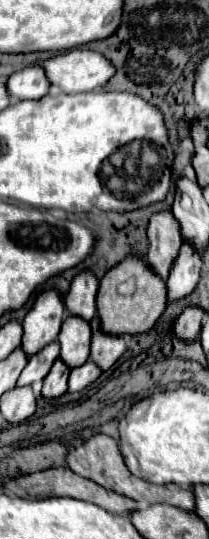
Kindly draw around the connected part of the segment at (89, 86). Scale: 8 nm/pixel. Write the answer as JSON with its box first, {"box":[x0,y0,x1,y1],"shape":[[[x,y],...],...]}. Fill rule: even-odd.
{"box":[38,50,116,94],"shape":[[[68,50],[38,64],[44,66],[50,82],[66,94],[92,92],[116,74],[112,62],[94,50]]]}

